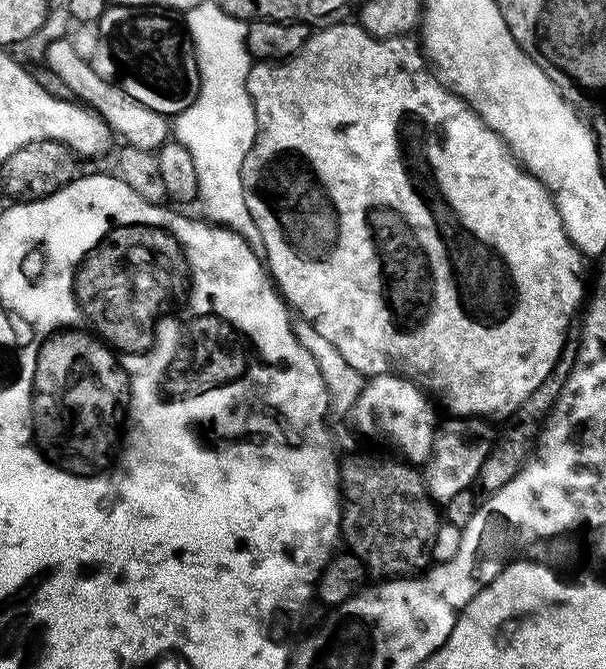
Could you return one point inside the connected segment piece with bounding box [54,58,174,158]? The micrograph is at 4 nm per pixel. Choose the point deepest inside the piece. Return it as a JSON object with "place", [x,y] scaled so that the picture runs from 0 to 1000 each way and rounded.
{"place":[238,196]}

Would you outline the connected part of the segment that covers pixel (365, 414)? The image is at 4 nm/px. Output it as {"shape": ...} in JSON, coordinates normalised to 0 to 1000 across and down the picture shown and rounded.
{"shape":[[[614,553],[587,578],[586,595],[581,598],[581,635],[589,653],[629,658],[630,662],[642,664],[634,667],[655,677],[698,685],[705,676],[716,673],[716,661],[729,655],[729,643],[743,626],[731,608],[734,605],[728,593],[706,581],[682,574],[650,556]]]}

